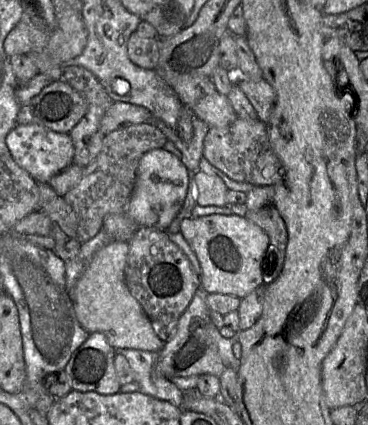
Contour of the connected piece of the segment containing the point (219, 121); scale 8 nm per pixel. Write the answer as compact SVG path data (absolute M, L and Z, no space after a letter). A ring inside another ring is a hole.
M219 92L204 97L190 109L209 127L225 128L238 118L227 97Z

